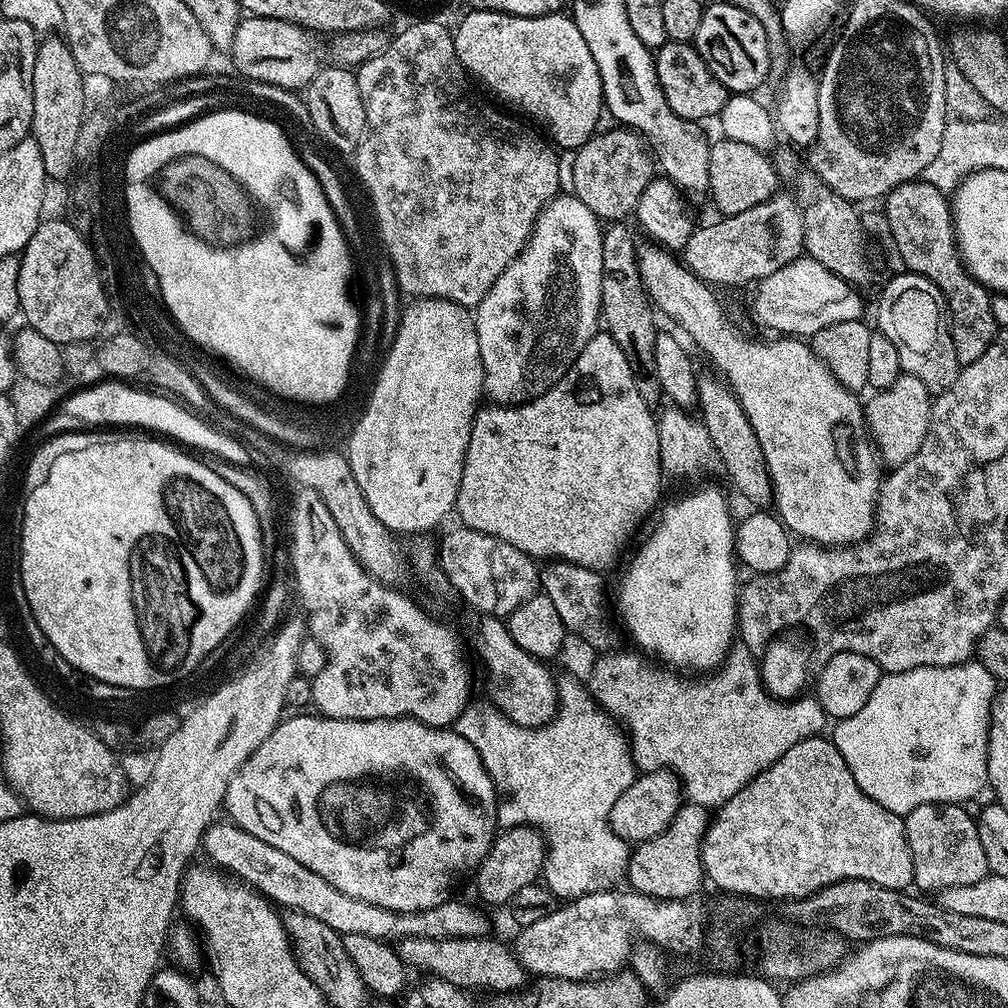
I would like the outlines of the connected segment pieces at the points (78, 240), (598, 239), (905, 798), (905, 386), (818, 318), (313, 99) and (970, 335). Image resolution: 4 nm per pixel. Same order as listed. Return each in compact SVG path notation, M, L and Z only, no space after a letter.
M64 218L45 220L36 227L18 259L19 315L22 320L24 316L23 323L61 346L95 341L110 307L96 259L80 231Z
M558 194L541 210L536 219L534 230L530 234L524 249L514 258L514 262L510 262L510 266L506 266L506 270L502 270L502 274L498 274L498 278L494 282L494 286L490 286L486 298L482 298L482 302L477 304L474 309L476 333L478 334L478 350L482 354L482 366L484 367L484 396L493 404L503 404L505 406L528 404L534 398L546 394L546 390L553 388L568 373L570 366L578 358L578 354L582 354L586 342L590 342L590 338L596 335L601 327L602 224L598 217L590 210L590 206L586 206L586 202L582 202L574 194L564 195Z
M978 662L889 672L881 675L874 694L866 698L866 706L858 714L835 721L830 739L846 758L854 782L878 806L886 806L894 814L905 817L923 804L963 805L964 800L985 791L988 783L988 723L997 691L998 681Z
M901 374L898 382L881 392L873 391L872 397L864 404L864 417L868 423L868 434L876 445L877 453L885 465L905 464L922 446L928 433L932 417L933 393L918 382L918 378Z
M807 254L800 255L794 262L774 270L765 280L757 280L751 289L752 301L748 308L760 324L769 328L769 333L784 338L810 338L826 326L838 322L854 322L865 314L864 300L853 285L847 284L838 274L826 270L822 262L814 262Z
M321 66L318 74L314 74L309 82L302 99L313 120L316 136L340 152L355 153L366 126L366 110L362 106L362 96L358 94L355 71L351 68Z
M923 178L911 180L902 186L898 186L888 193L884 204L884 216L888 219L888 232L892 235L892 244L900 255L903 267L909 272L916 272L919 276L925 276L931 284L937 288L946 305L946 316L950 321L950 331L954 342L954 354L961 366L970 362L978 362L982 354L992 345L996 339L998 326L994 322L992 313L992 296L988 289L982 287L966 270L966 266L960 257L960 251L956 249L956 236L952 226L952 209L950 200L945 193L930 185Z

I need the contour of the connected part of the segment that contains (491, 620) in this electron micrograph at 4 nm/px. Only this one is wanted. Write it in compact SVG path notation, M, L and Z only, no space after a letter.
M484 616L481 624L476 628L476 652L480 655L482 663L488 667L488 676L492 681L488 684L488 696L491 707L497 708L510 722L514 722L523 728L540 728L543 724L548 724L556 716L556 685L557 677L552 677L549 665L542 660L536 660L514 638L510 638L508 625L503 619L495 616Z

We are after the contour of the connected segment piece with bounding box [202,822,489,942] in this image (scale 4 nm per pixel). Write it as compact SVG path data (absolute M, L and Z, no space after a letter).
M217 822L208 827L204 832L202 852L209 856L207 859L215 867L235 876L237 880L243 880L281 909L310 914L310 918L326 922L326 926L339 932L341 937L346 934L366 934L366 938L399 942L406 938L450 940L489 935L487 918L474 905L463 904L457 898L450 898L438 906L430 906L430 910L417 912L386 910L386 906L374 906L374 902L350 898L350 894L342 894L342 890L330 886L330 882L322 878L322 874L306 870L306 866L290 858L290 854L270 846L270 842L262 842L262 838L254 838L254 834L231 822Z

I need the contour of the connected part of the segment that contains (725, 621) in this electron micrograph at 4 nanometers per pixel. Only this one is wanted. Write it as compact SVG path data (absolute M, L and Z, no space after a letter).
M700 488L681 500L666 504L659 509L660 517L659 512L655 517L657 520L652 533L625 566L620 585L616 588L616 604L620 607L620 620L629 638L641 648L641 653L649 652L657 656L662 663L672 667L669 669L693 668L696 671L693 673L704 674L720 667L722 658L728 655L728 649L732 647L738 632L738 561L734 519L728 509L728 500L720 488Z

